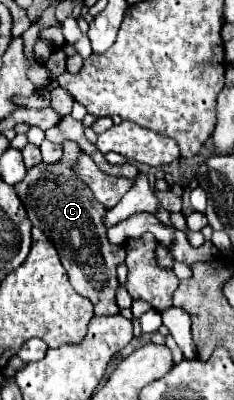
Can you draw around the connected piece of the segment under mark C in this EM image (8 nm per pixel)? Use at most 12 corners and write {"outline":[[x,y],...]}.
{"outline":[[80,147],[16,193],[96,315],[118,315],[124,245],[76,177]]}

